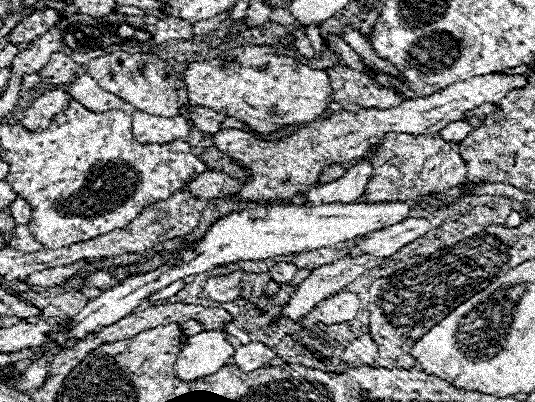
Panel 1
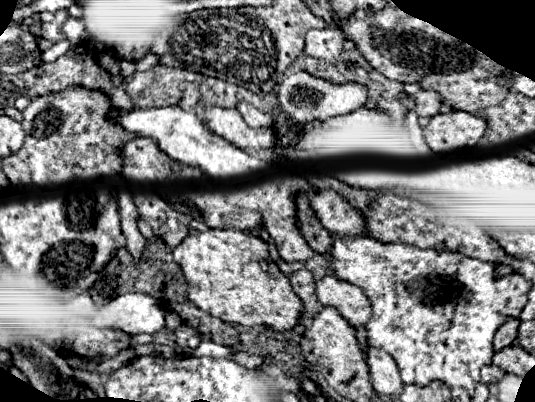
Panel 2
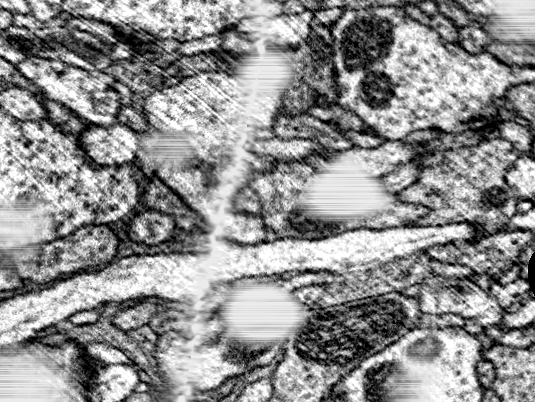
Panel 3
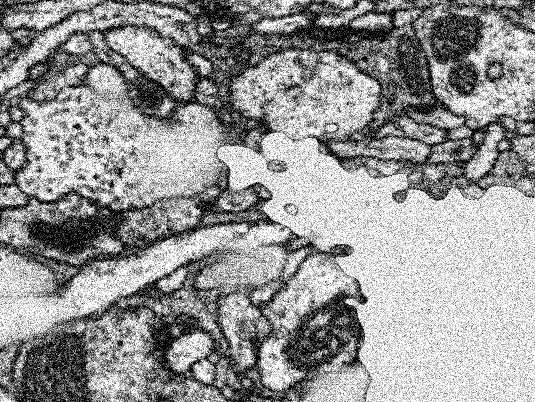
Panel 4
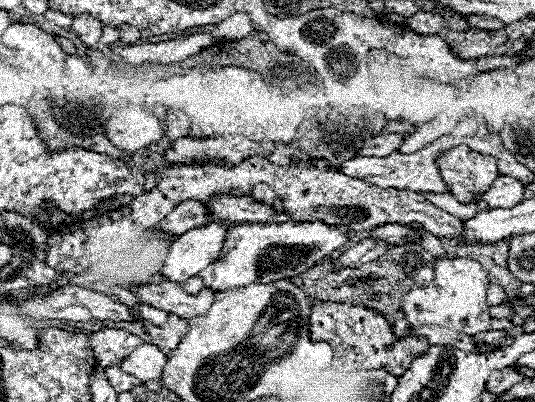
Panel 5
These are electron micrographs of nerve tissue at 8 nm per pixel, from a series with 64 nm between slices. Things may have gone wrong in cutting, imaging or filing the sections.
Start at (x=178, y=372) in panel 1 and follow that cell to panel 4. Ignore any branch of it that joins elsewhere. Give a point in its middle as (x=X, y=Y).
(x=181, y=354)

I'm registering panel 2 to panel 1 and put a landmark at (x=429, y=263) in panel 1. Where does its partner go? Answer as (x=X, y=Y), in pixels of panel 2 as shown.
(x=223, y=70)

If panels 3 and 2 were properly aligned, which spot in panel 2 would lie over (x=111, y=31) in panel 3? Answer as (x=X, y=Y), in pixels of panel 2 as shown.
(x=285, y=401)

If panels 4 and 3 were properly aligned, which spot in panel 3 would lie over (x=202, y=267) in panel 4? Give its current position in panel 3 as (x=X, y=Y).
(x=125, y=301)

